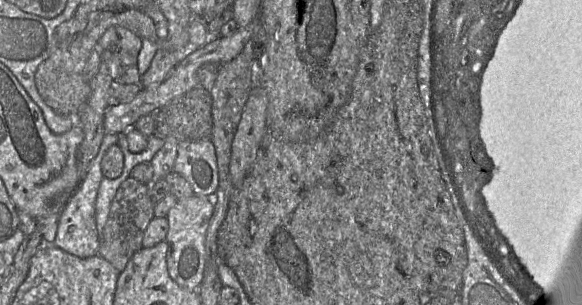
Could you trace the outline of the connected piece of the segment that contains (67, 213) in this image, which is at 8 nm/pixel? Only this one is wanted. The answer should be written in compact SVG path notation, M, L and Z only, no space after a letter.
M106 133L104 135L96 156L88 166L85 177L80 181L61 212L54 245L69 254L80 258L88 258L98 254L99 236L96 227L95 201L100 182L104 177L101 170L101 160L109 147L117 142L118 134Z

